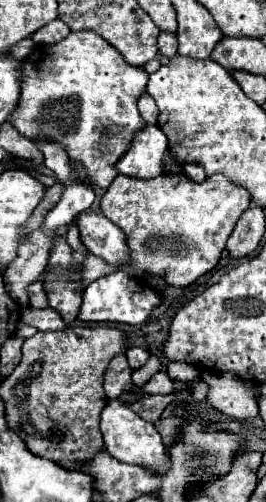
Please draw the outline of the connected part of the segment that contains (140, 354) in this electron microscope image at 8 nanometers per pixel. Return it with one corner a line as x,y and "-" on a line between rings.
130,347
130,349
126,351
126,359
128,359
128,365
130,365
132,369
142,367
144,361
148,361
148,357
150,357
150,353
148,353
146,349
142,349
142,347

